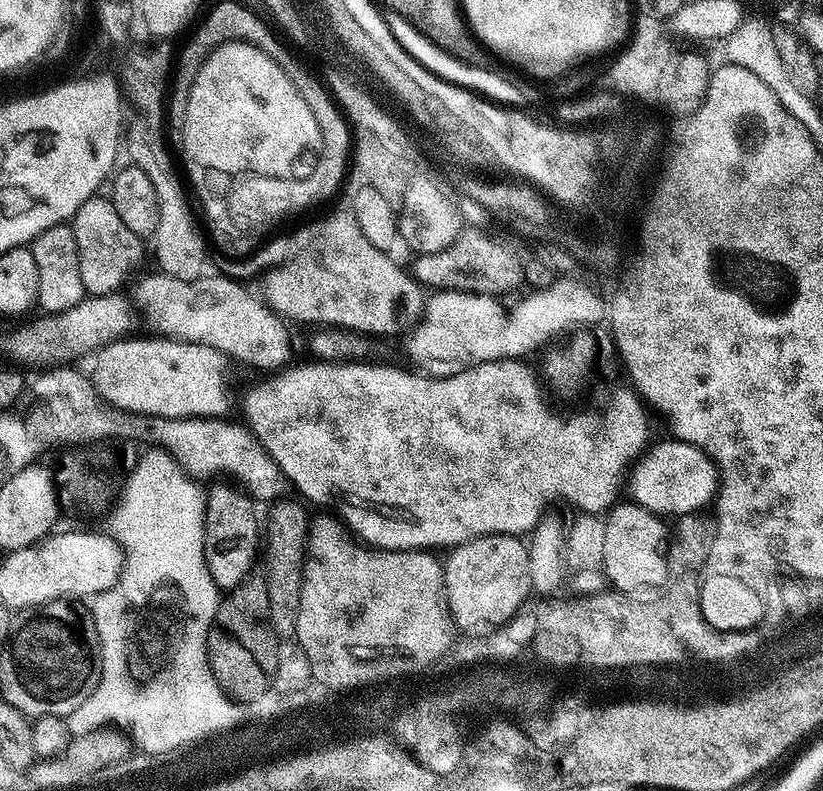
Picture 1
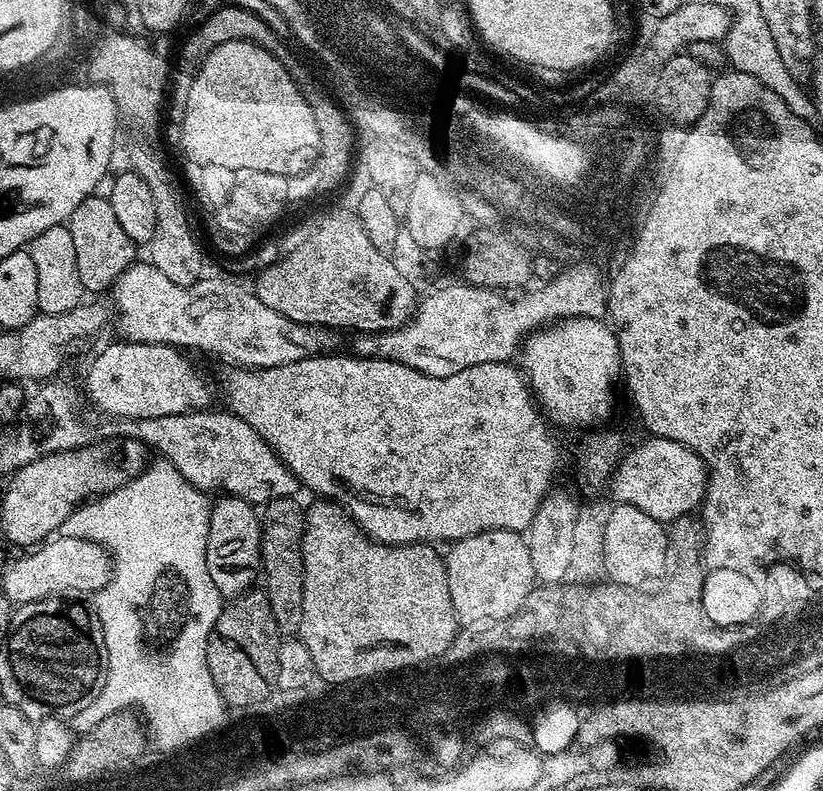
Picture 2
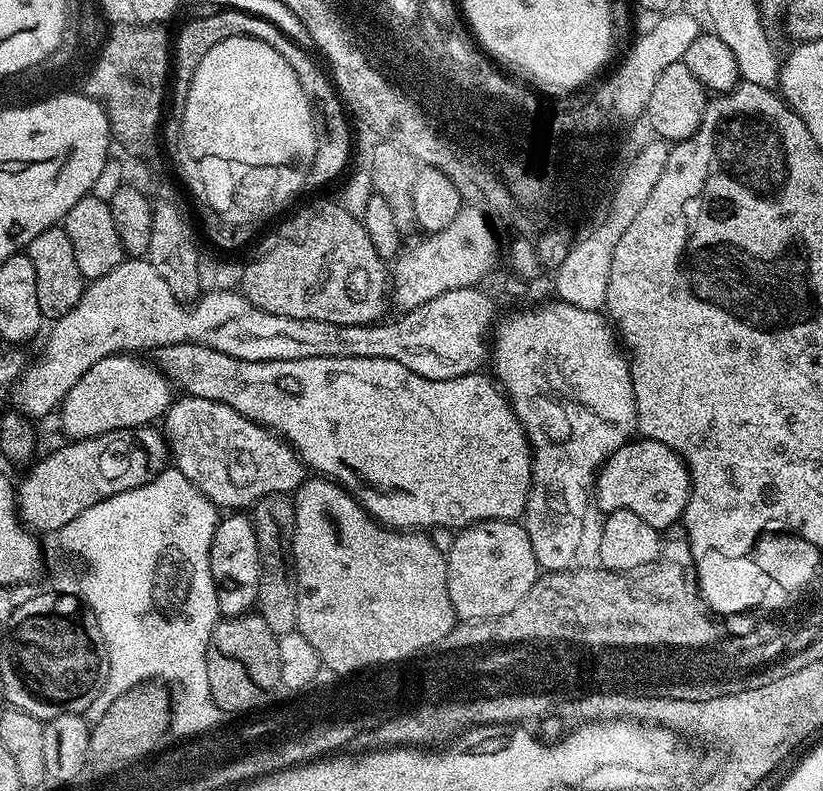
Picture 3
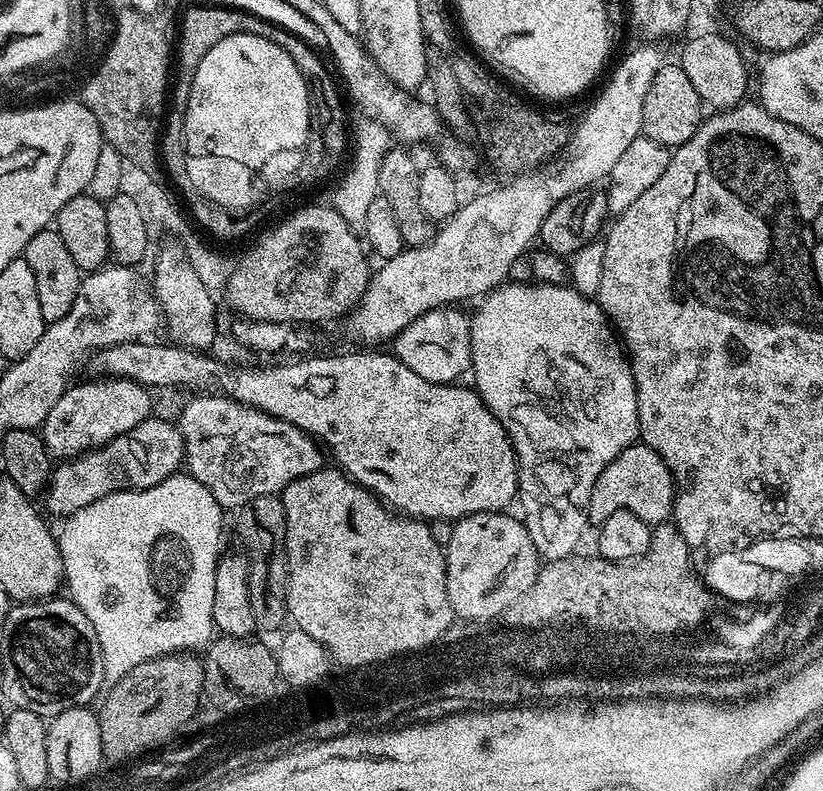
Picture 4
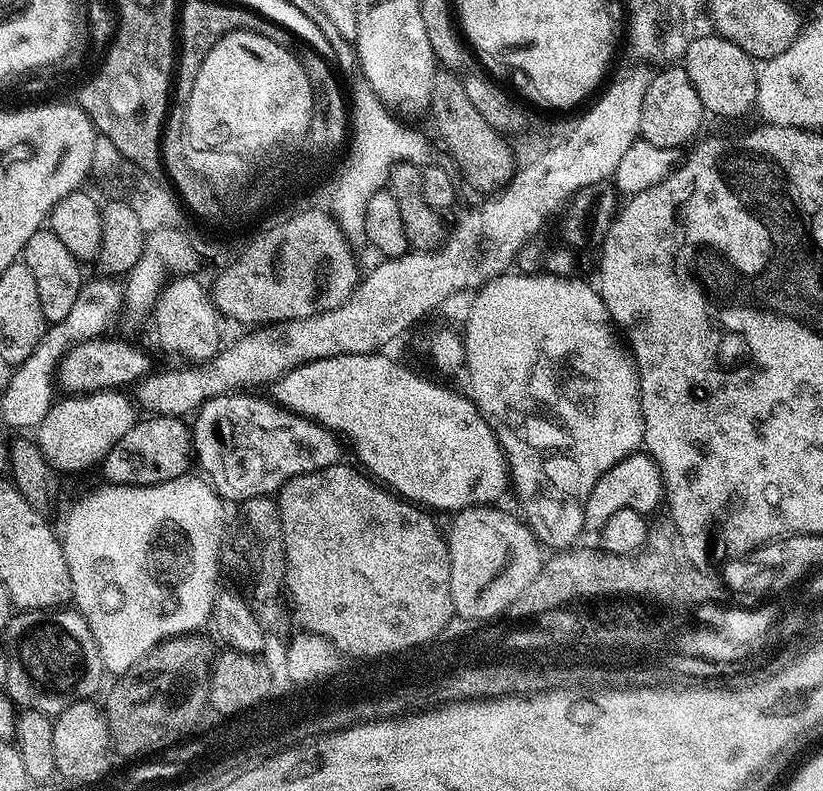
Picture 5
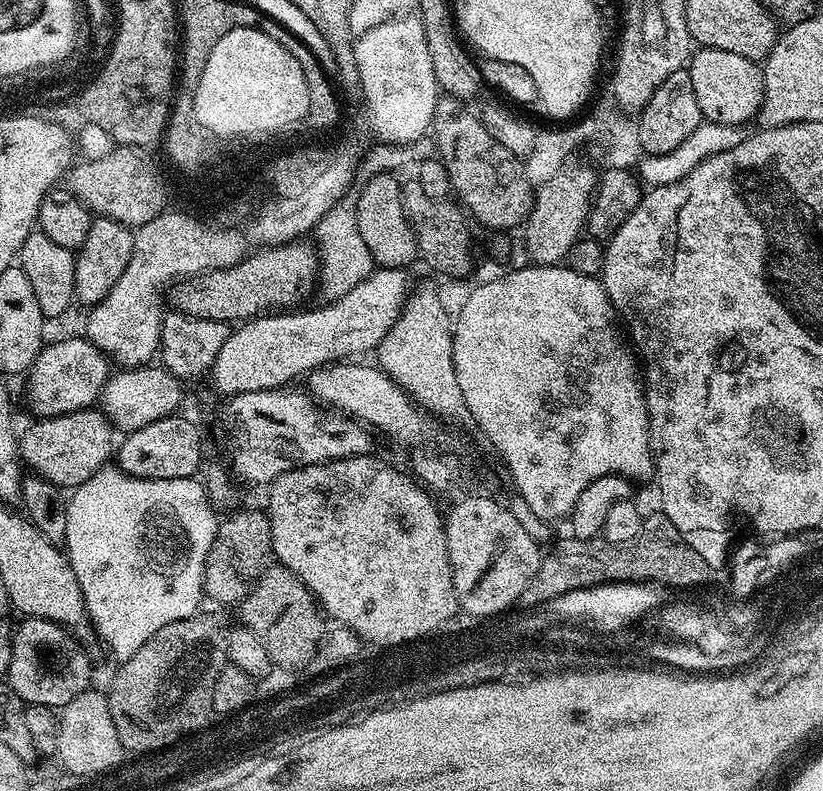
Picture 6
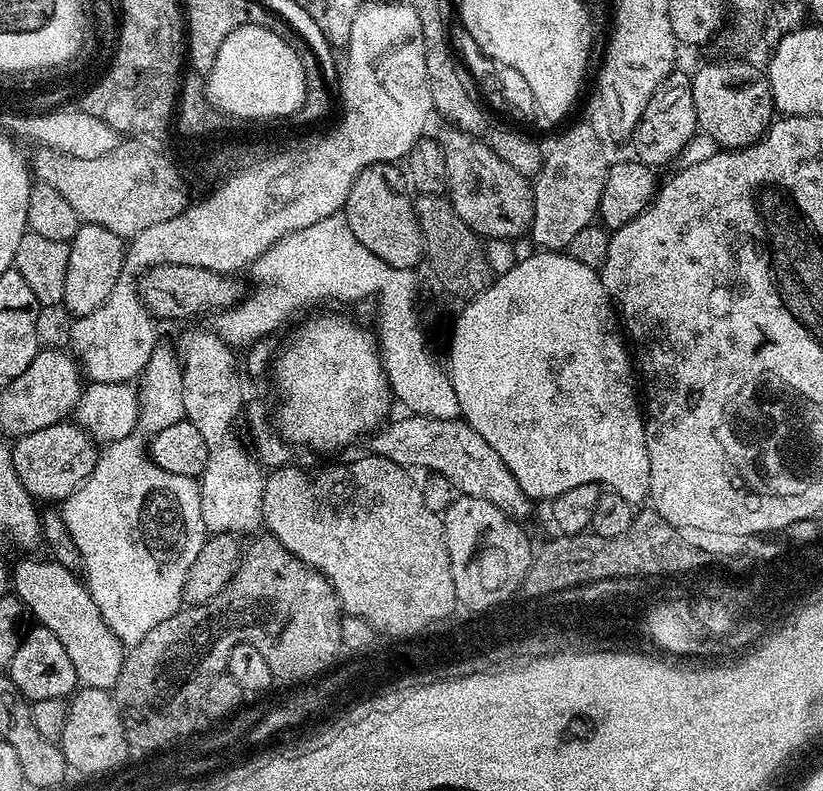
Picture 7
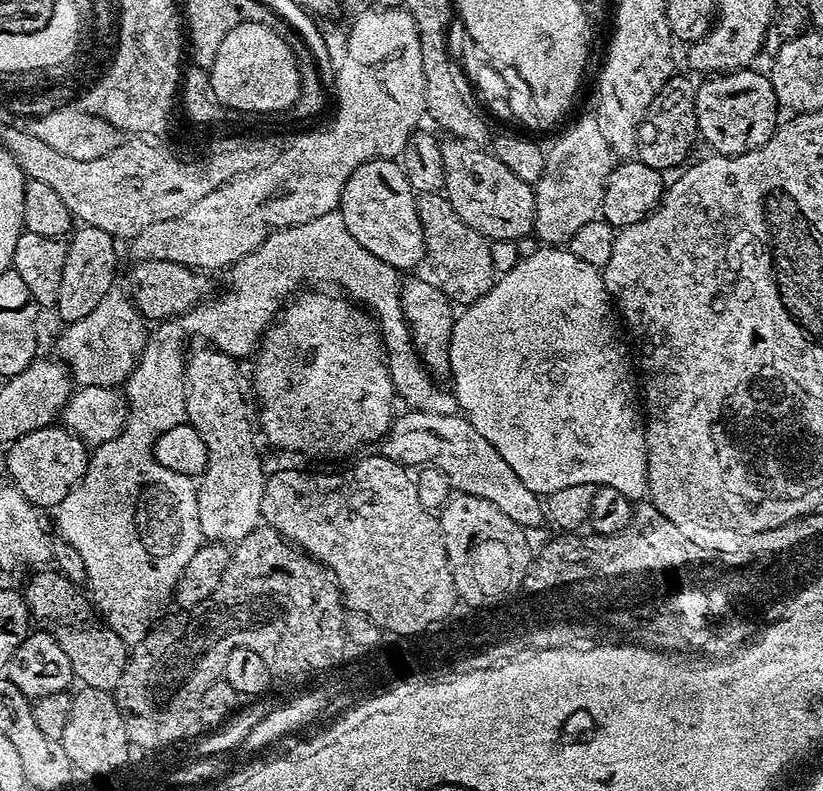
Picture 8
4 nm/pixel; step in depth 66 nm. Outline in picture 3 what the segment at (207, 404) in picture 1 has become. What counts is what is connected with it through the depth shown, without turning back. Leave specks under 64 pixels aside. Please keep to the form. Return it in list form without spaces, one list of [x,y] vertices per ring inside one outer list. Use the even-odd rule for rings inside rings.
[[[136,354],[107,356],[94,362],[94,366],[90,366],[90,370],[86,370],[86,374],[82,374],[78,382],[74,382],[66,398],[60,401],[58,409],[60,428],[68,435],[69,441],[89,440],[92,436],[101,436],[119,428],[142,428],[159,421],[172,405],[173,399],[173,385],[155,363],[148,361],[147,364],[144,358]]]

